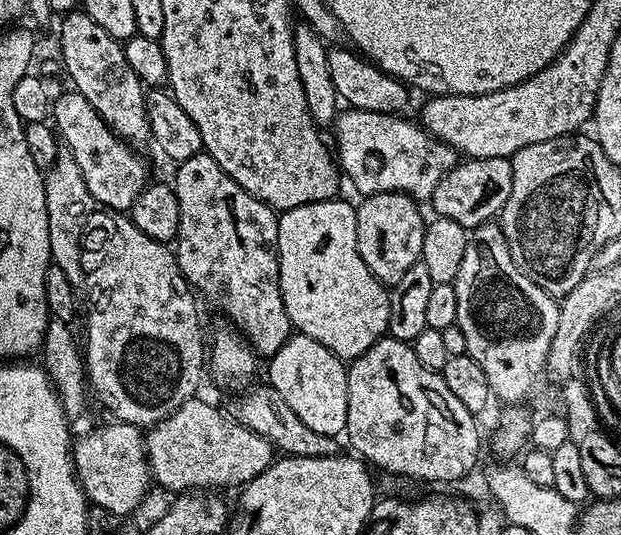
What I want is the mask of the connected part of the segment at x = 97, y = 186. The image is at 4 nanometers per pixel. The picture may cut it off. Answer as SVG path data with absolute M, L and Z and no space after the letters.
M75 90L60 95L57 101L55 99L50 112L63 143L65 140L67 146L72 148L73 163L80 171L93 201L114 212L131 209L146 182L144 168L131 151L133 149L104 125L96 109Z

